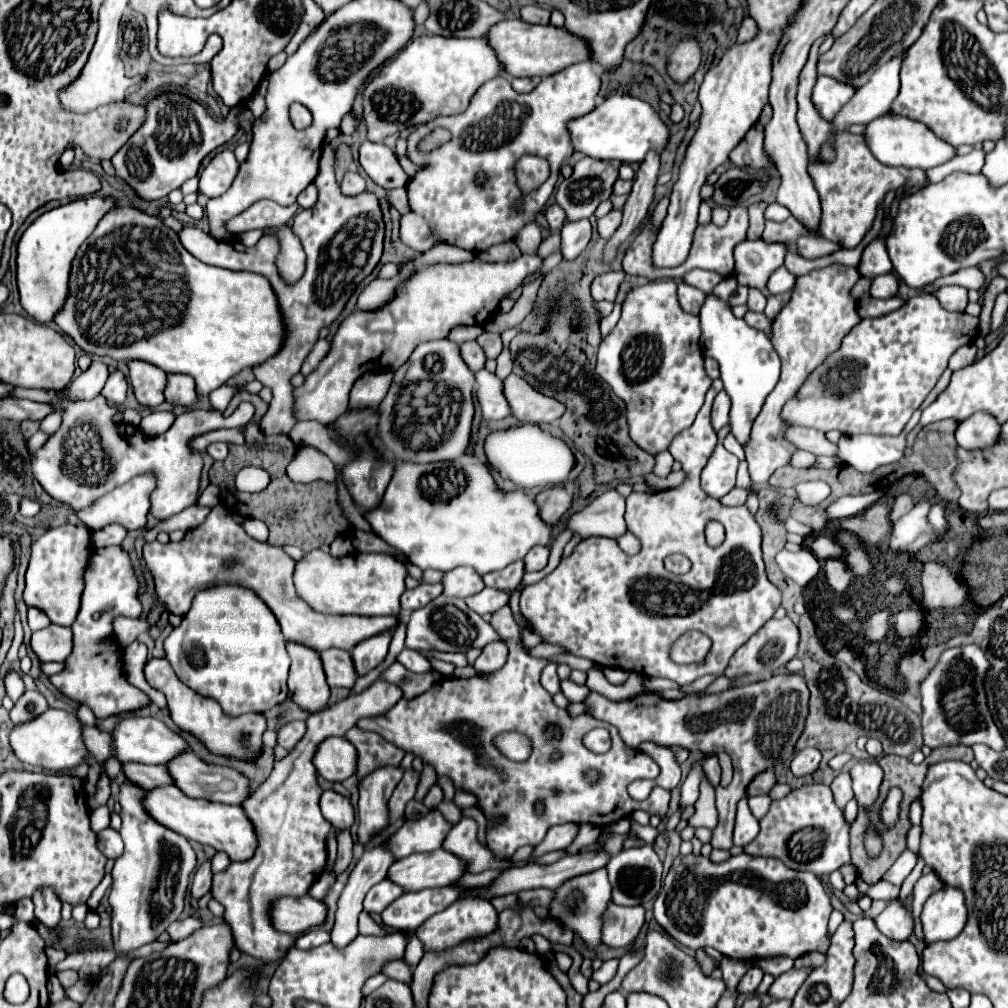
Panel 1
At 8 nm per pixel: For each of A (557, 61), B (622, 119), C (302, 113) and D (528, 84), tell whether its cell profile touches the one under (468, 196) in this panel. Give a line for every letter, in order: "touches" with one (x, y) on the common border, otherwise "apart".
A: touches (565, 67)
B: touches (575, 119)
C: apart
D: touches (523, 92)

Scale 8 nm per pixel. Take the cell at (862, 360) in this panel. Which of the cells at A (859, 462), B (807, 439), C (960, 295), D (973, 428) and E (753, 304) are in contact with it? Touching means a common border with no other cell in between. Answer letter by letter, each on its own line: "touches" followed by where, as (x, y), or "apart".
A: touches (883, 435)
B: touches (808, 427)
C: touches (945, 307)
D: apart
E: apart

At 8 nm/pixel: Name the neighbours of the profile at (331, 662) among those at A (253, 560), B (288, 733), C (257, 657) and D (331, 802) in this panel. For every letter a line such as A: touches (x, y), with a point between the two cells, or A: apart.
A: touches (334, 647)
B: apart
C: apart
D: apart

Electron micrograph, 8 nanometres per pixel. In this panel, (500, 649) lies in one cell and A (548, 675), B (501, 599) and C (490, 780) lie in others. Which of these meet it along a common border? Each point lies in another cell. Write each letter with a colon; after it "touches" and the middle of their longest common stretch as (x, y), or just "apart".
A: apart
B: apart
C: touches (503, 665)

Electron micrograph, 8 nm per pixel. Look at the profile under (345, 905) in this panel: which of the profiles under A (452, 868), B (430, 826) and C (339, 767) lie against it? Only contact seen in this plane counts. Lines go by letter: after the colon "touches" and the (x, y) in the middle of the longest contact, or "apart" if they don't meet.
A: touches (388, 868)
B: touches (390, 850)
C: apart

